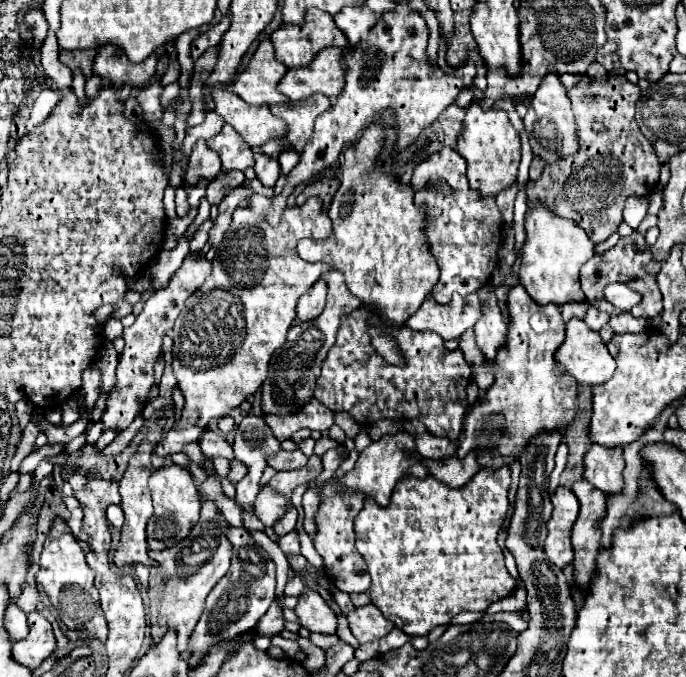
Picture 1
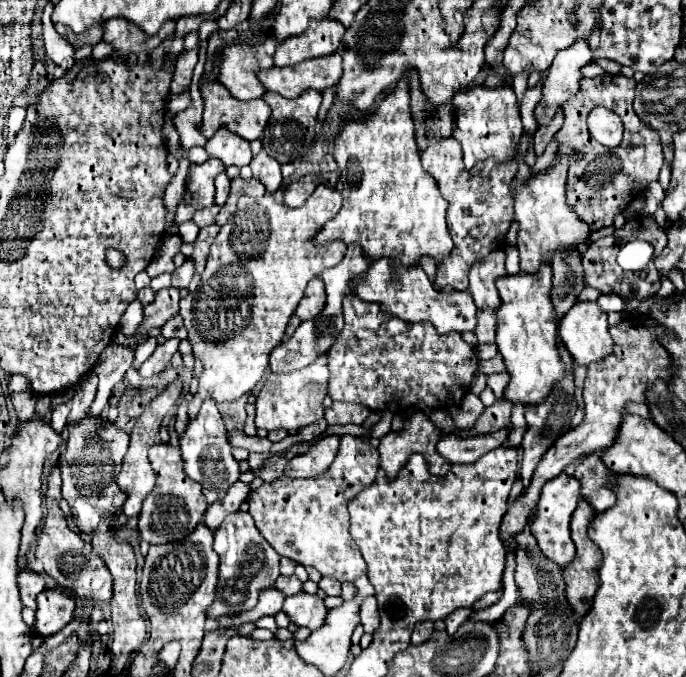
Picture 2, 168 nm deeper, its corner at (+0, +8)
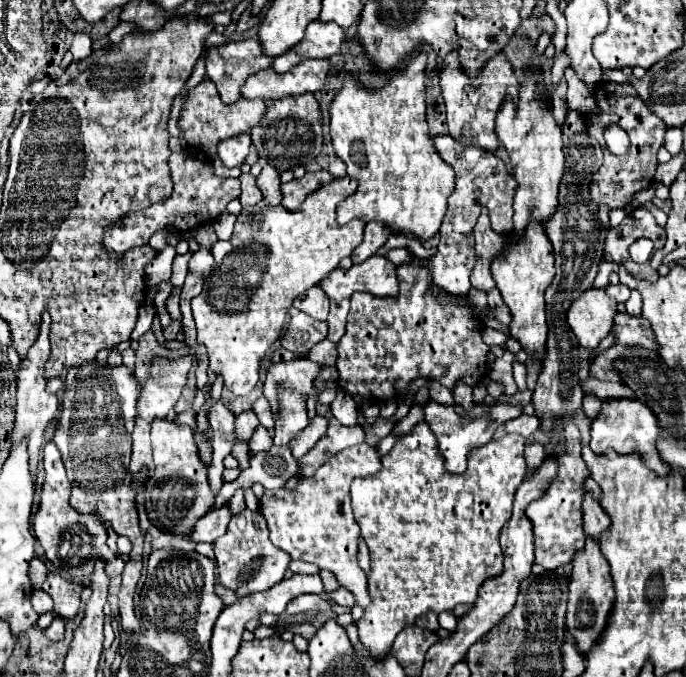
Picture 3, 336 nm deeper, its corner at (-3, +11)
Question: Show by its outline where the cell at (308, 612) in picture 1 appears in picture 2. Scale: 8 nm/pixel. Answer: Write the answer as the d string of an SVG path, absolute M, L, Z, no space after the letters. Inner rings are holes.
M308 592L288 596L284 602L284 612L290 616L294 624L306 626L310 630L320 628L320 624L324 624L324 616L328 616L328 608L324 606L324 600Z

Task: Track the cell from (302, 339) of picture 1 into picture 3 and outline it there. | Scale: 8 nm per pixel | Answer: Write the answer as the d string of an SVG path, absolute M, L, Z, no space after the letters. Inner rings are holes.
M377 221L367 223L367 227L365 227L365 239L363 239L363 243L351 255L353 263L363 263L371 255L375 255L375 251L387 241L389 235L391 235L391 229L387 229L387 225L381 225Z

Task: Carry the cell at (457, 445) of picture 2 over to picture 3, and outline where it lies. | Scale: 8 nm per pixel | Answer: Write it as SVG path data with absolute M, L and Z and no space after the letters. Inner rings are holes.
M525 415L507 421L503 427L503 433L519 433L523 437L531 437L539 429L539 419L535 415Z

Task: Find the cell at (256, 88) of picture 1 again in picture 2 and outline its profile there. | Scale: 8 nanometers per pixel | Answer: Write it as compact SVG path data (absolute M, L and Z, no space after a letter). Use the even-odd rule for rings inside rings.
M269 36L255 45L226 46L220 64L220 84L224 84L238 100L262 98L266 88L260 86L258 72L274 66L273 56L277 45L275 37Z

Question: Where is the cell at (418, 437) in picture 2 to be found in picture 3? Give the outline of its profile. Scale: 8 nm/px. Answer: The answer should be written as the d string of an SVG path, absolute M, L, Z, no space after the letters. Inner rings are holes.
M429 401L425 405L425 421L433 429L437 441L439 441L439 449L441 449L441 453L445 457L447 471L451 471L451 473L465 473L469 451L475 449L475 447L485 445L493 437L493 433L497 431L499 425L503 425L509 419L519 417L521 413L523 413L523 407L509 405L509 403L495 403L491 407L491 411L487 415L481 415L481 417L463 417L463 415L455 413L453 407L445 407L445 405L437 403L437 401Z

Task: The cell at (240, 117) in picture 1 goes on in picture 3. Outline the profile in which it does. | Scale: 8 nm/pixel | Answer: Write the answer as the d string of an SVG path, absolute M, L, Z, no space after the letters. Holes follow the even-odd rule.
M205 79L201 81L197 87L193 87L183 103L183 111L179 117L179 129L183 131L187 143L203 149L205 153L209 153L211 157L217 153L217 145L223 139L241 135L241 133L249 133L265 115L265 103L263 99L239 99L235 103L225 105L217 91L215 91L215 83Z

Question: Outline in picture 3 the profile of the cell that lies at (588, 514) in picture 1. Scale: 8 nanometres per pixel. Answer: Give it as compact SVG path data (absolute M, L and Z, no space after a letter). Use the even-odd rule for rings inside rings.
M587 539L583 551L575 553L569 589L567 631L573 637L579 653L583 655L587 653L587 649L591 649L591 645L595 645L595 641L599 641L599 633L603 633L607 625L607 613L611 613L611 603L615 603L615 587L609 575L607 559L593 539Z

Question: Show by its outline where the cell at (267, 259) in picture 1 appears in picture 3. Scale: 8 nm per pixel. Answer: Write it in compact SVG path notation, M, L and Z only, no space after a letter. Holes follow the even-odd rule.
M351 177L333 179L323 185L319 191L307 195L301 209L291 213L285 207L267 207L263 201L251 207L243 207L243 213L237 217L235 231L229 241L217 241L213 245L215 267L207 275L205 283L211 283L209 289L201 291L199 297L191 301L193 317L197 323L197 341L207 347L209 353L209 383L221 375L225 387L233 395L247 395L259 381L259 367L267 351L275 345L281 335L281 327L287 315L287 309L297 295L305 293L311 285L317 285L325 273L333 271L343 257L349 257L355 247L363 241L365 221L353 219L347 225L337 225L335 207L345 197L353 195L357 181Z

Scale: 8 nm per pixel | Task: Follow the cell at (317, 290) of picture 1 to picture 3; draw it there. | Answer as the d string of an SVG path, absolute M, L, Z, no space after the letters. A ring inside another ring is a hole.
M315 285L297 297L293 307L307 313L313 319L325 321L327 313L329 313L329 297L325 295L325 291L319 285Z

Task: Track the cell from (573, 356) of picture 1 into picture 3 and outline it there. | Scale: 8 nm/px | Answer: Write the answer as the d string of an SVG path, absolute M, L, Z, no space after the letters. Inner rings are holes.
M587 289L571 303L567 311L567 323L577 341L585 349L595 349L603 337L613 329L617 315L617 301L605 293L605 289Z

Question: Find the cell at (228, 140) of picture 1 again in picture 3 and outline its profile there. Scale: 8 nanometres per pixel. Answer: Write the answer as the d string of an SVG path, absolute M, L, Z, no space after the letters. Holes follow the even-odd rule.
M249 133L235 135L235 137L229 137L219 143L219 157L227 167L237 167L245 161L249 147L251 147Z

